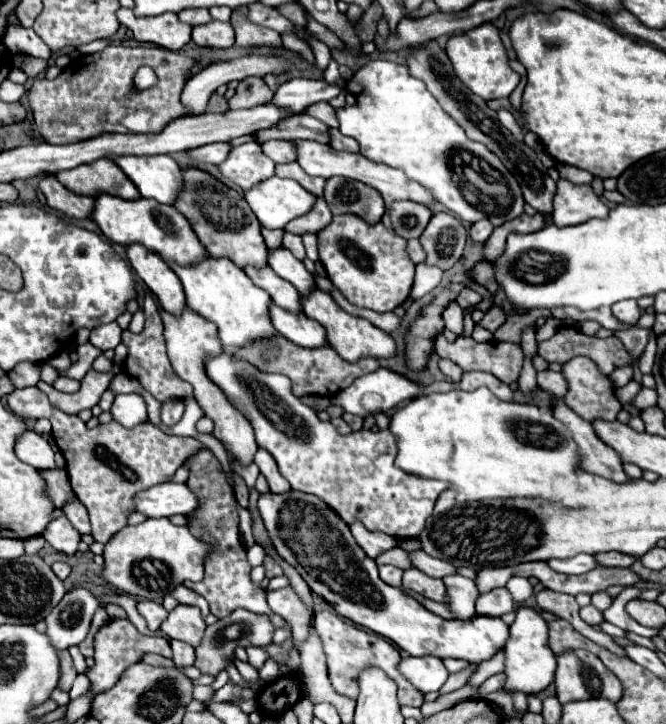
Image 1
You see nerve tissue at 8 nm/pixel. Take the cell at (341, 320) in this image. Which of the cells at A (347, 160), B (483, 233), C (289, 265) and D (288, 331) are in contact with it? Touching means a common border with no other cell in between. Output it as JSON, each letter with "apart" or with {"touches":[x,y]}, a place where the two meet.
{"A":"apart","B":"apart","C":{"touches":[309,292]},"D":{"touches":[319,323]}}

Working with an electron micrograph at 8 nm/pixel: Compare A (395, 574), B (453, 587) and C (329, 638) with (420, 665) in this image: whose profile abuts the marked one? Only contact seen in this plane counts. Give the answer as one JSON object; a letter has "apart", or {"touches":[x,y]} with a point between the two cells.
{"A":"apart","B":"apart","C":{"touches":[406,678]}}

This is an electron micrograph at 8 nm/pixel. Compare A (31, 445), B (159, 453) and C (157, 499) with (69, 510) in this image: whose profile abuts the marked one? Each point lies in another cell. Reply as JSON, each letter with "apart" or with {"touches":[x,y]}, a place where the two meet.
{"A":"apart","B":{"touches":[87,512]},"C":"apart"}

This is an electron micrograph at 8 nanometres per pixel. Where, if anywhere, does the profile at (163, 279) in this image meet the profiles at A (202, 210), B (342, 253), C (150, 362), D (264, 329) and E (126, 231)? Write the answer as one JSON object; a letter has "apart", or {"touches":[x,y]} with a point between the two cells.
{"A":"apart","B":"apart","C":{"touches":[155,299]},"D":{"touches":[180,282]},"E":{"touches":[149,251]}}

